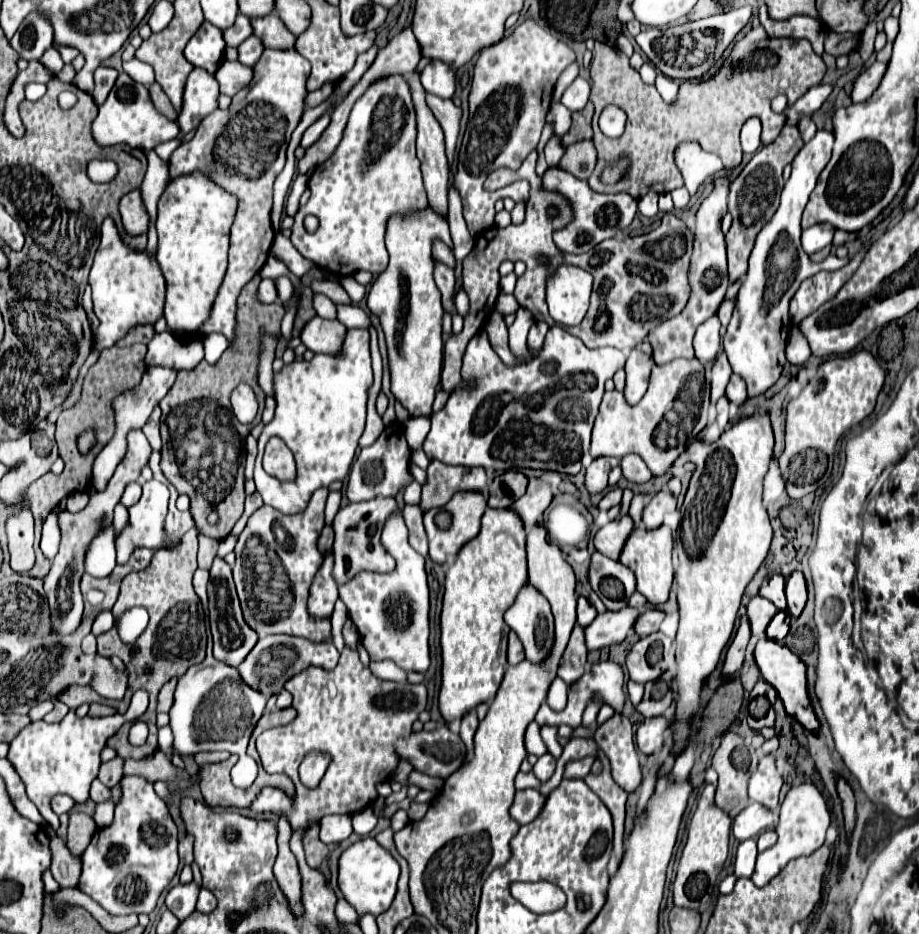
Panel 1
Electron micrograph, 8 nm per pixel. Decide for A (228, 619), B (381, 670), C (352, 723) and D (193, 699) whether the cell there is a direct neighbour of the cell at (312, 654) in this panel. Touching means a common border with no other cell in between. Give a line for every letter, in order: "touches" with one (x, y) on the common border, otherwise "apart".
A: touches (249, 652)
B: apart
C: touches (313, 665)
D: touches (250, 685)

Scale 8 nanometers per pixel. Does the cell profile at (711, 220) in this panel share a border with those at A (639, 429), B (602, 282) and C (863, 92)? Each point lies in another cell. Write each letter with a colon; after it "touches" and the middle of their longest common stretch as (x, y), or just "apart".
A: touches (673, 360)
B: touches (688, 282)
C: apart

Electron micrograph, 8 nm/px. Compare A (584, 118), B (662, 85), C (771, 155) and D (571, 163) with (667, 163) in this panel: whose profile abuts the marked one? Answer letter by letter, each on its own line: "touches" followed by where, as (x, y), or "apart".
A: touches (592, 119)
B: touches (663, 98)
C: touches (776, 137)
D: touches (595, 160)

